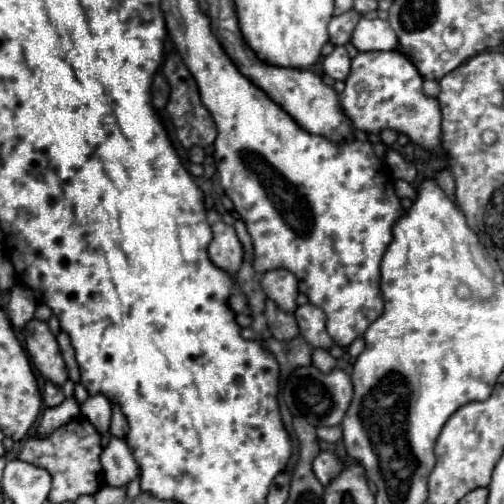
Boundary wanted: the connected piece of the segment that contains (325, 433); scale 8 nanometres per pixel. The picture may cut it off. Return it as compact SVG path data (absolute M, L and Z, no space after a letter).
M335 425L335 427L317 427L317 437L327 441L327 443L335 443L343 437L343 431L341 431L339 425Z

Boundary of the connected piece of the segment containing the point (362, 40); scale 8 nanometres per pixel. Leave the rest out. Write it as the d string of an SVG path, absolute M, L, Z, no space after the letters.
M361 19L351 35L351 45L359 51L393 51L397 47L397 35L383 19Z

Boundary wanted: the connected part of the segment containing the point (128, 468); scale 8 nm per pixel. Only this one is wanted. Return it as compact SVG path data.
M111 437L111 443L103 449L101 465L105 483L111 487L127 485L139 473L139 467L131 455L129 445L125 441L119 441L117 437Z

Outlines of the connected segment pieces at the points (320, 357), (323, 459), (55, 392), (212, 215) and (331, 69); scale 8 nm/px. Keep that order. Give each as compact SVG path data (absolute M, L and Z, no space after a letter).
M315 349L315 351L313 351L313 365L315 365L319 371L327 373L327 371L331 371L331 369L335 367L335 359L329 355L329 351L325 351L325 349Z
M321 451L313 459L313 473L323 485L327 485L331 477L335 477L335 469L339 469L339 461L335 461L335 453L331 451Z
M47 381L45 389L43 389L43 401L45 401L45 405L53 407L53 405L59 405L63 399L65 399L65 395L63 395L61 387L57 387L51 381Z
M217 211L207 213L207 221L213 229L213 241L207 247L209 259L219 269L227 271L231 277L235 277L241 269L241 263L245 259L245 249L235 233L235 229L221 221Z
M335 47L331 55L323 59L323 71L339 81L345 81L345 77L351 71L351 57L345 47Z

